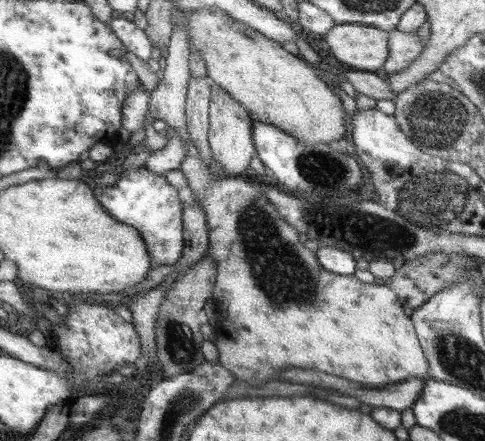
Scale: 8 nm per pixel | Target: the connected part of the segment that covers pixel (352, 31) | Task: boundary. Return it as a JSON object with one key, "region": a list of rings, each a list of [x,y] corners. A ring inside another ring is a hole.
{"region":[[[335,24],[325,41],[335,59],[345,68],[365,72],[381,72],[389,56],[390,33],[361,24]]]}

